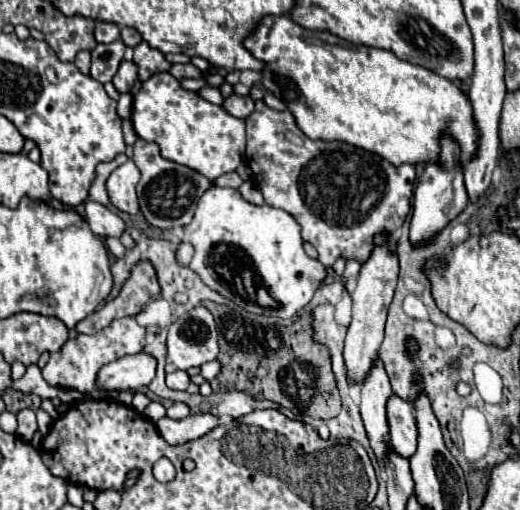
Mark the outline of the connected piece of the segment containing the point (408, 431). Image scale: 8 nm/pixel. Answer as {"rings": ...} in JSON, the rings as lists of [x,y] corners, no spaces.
{"rings":[[[396,395],[388,399],[386,411],[392,447],[400,457],[410,459],[414,455],[414,449],[418,447],[418,427],[414,425],[414,411],[404,399]]]}

